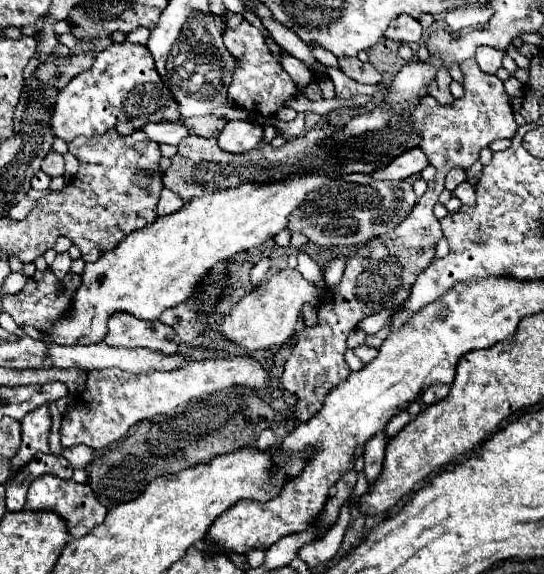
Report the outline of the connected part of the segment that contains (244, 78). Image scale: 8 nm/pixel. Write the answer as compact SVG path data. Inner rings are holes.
M244 20L236 30L224 32L224 44L227 50L238 58L236 74L232 76L232 84L228 86L230 98L238 106L252 110L254 114L260 116L274 116L280 108L284 108L284 100L296 94L296 84L288 76L288 72L282 72L282 66L270 54L260 30Z

